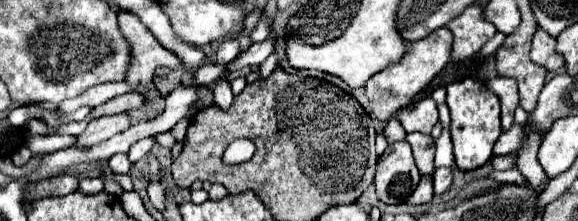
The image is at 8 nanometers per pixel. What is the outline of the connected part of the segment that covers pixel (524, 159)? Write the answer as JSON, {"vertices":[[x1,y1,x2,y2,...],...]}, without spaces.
{"vertices":[[536,133,536,139,528,139,530,143,526,143,526,147,520,151,518,157,518,169,522,171,522,175,532,183,534,193,540,193,546,189,548,185,548,175,544,173,544,169,540,167,536,155,538,155,538,145,540,145,540,135]]}

